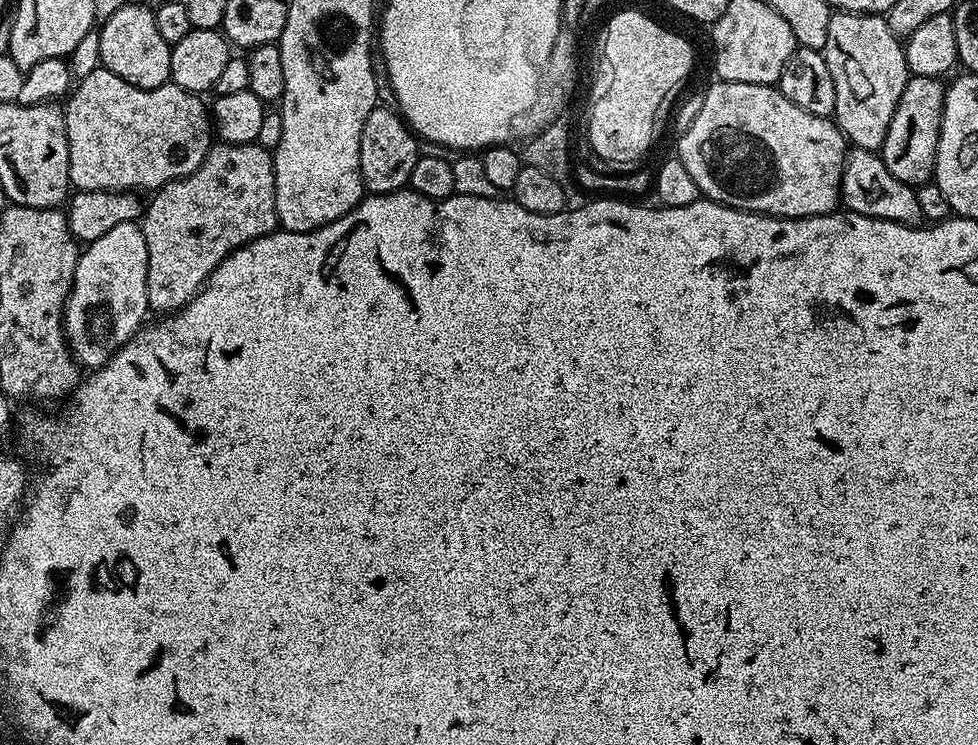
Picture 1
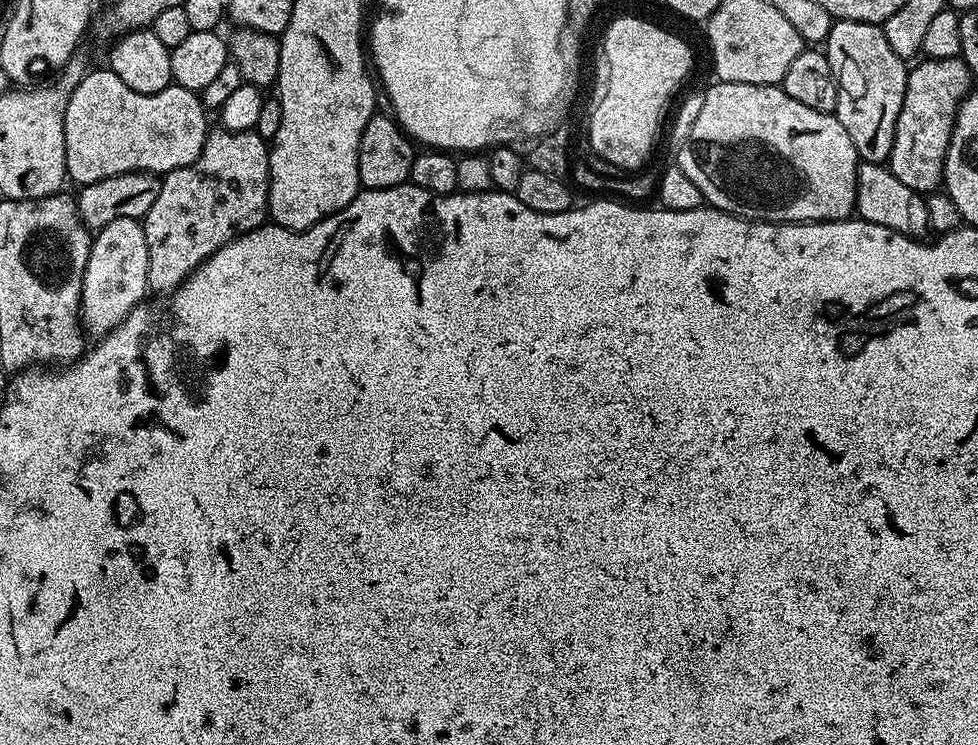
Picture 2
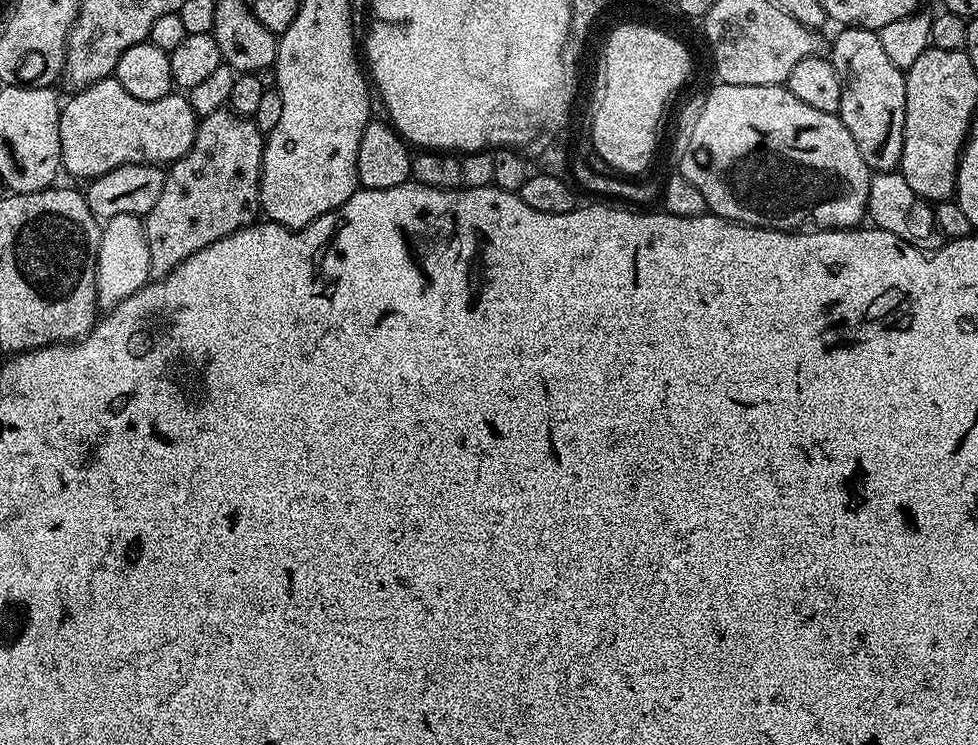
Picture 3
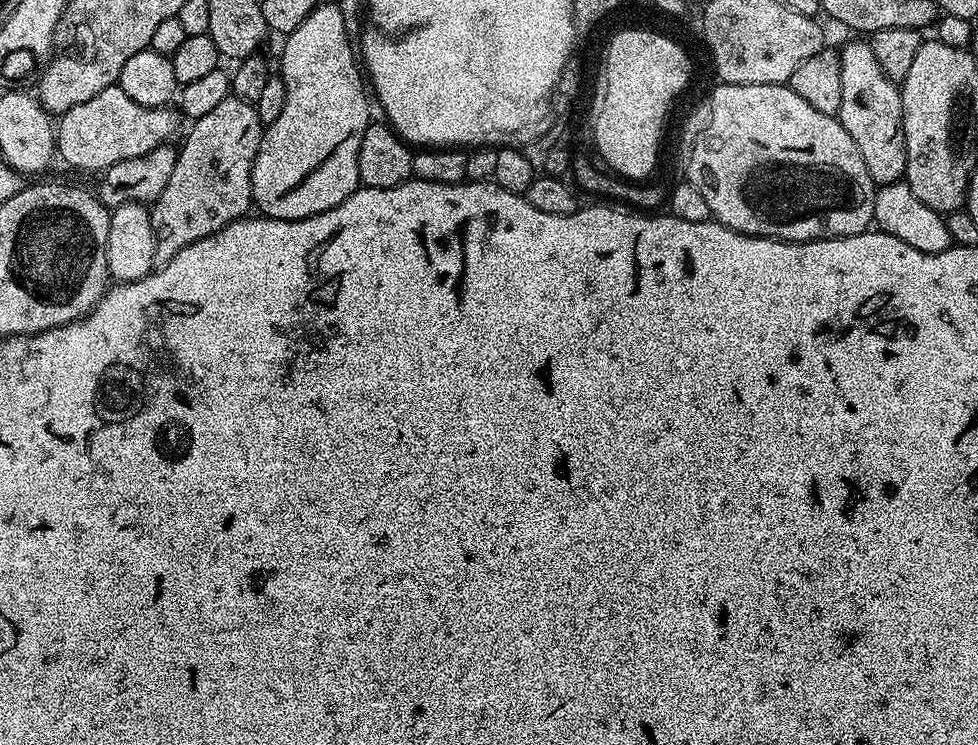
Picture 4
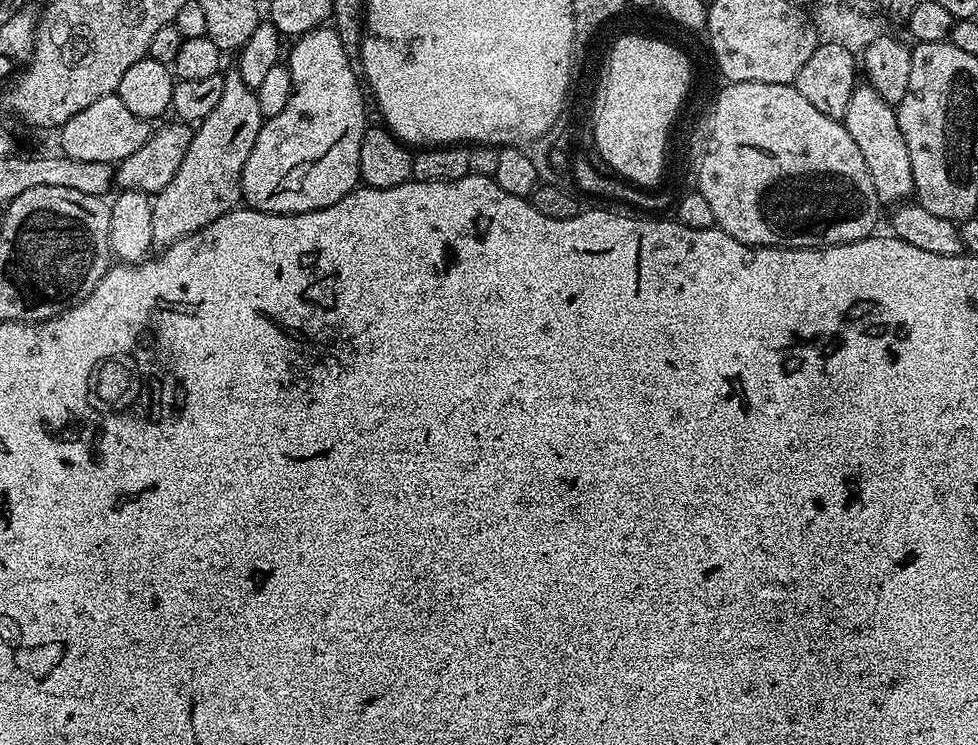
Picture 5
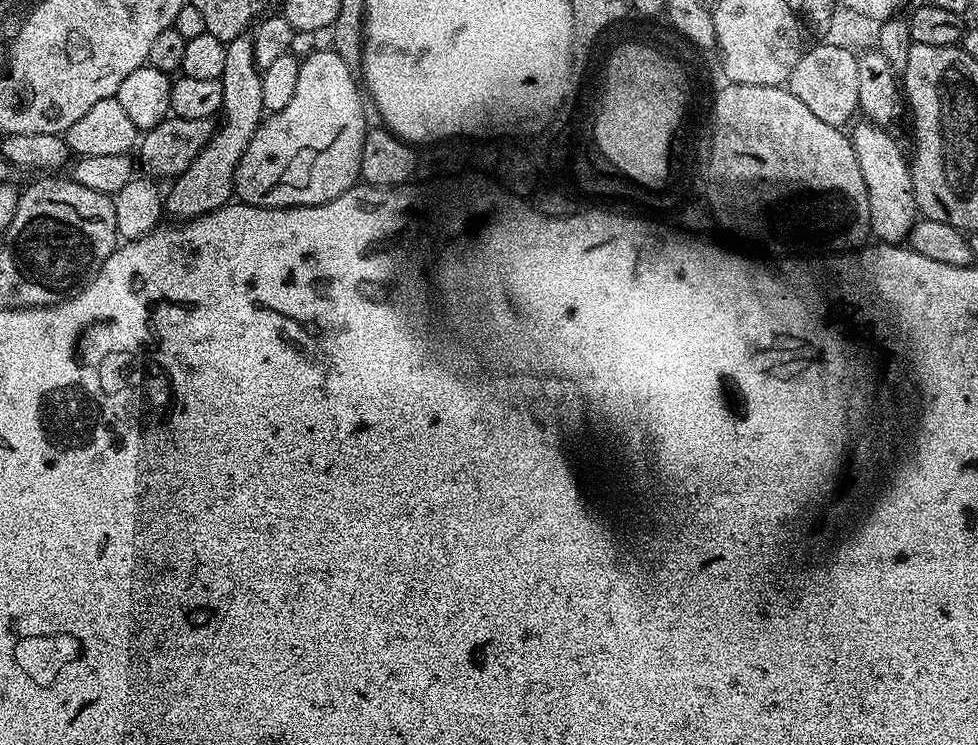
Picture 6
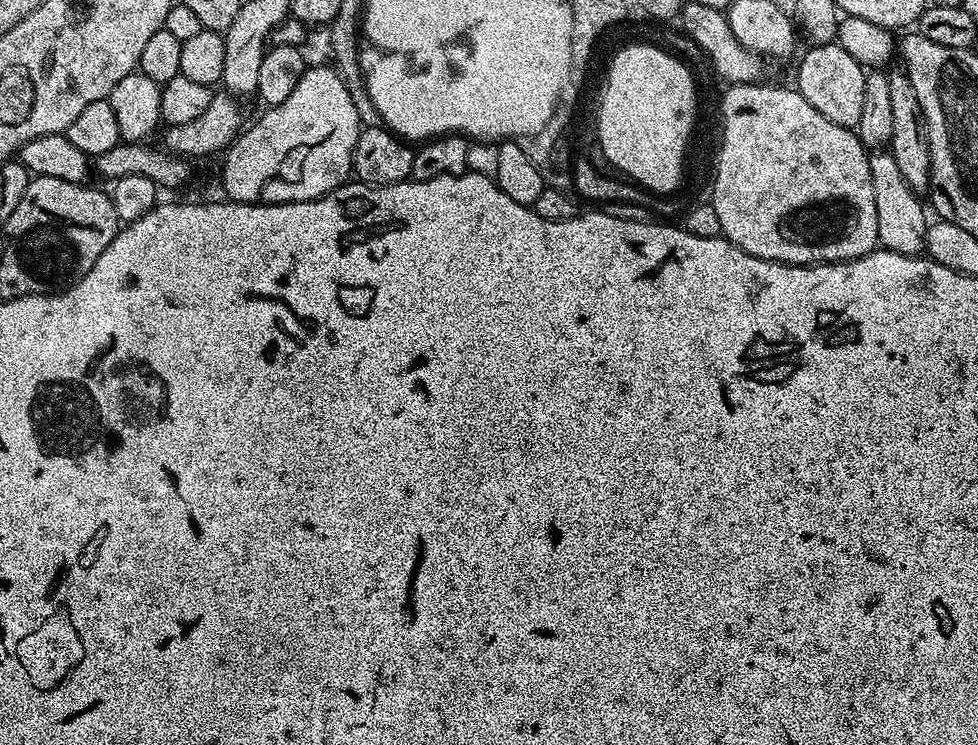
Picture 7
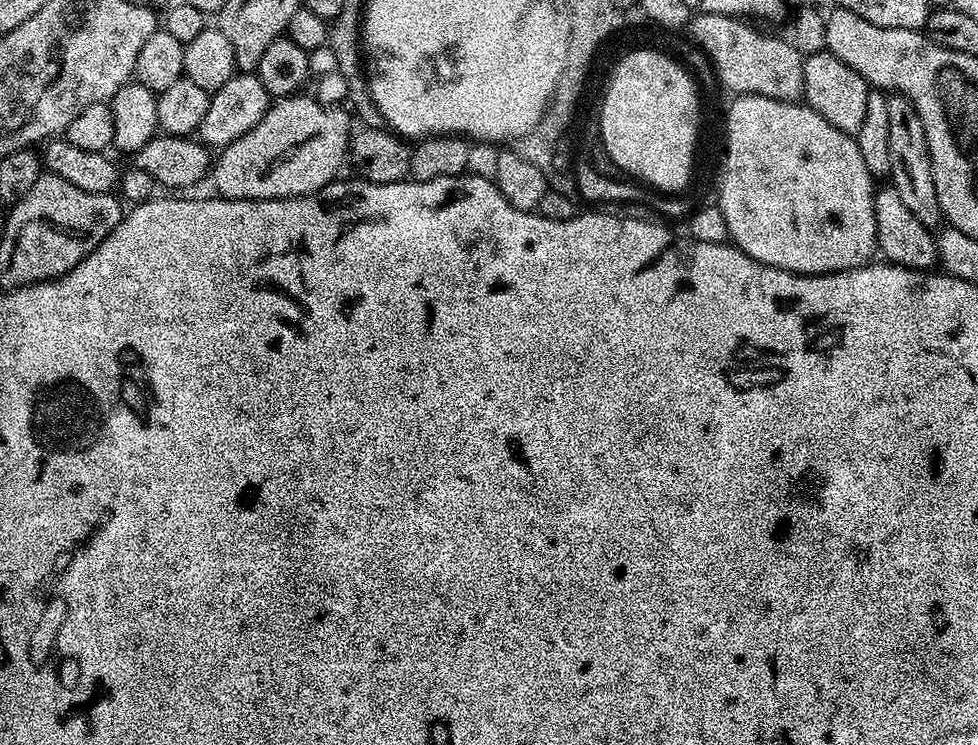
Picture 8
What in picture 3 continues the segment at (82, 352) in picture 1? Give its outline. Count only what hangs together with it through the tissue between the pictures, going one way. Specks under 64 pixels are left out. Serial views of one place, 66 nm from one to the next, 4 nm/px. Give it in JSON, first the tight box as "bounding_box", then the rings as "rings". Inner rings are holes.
{"bounding_box":[96,214,150,309],"rings":[[[118,214],[103,221],[96,263],[96,302],[101,309],[117,308],[130,294],[149,283],[150,250],[144,233],[144,220],[139,216]]]}

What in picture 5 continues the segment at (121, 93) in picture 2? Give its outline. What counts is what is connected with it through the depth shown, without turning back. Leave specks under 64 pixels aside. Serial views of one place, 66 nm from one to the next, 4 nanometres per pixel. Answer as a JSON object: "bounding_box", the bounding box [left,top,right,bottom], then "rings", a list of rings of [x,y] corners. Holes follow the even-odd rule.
{"bounding_box":[59,94,149,166],"rings":[[[113,94],[98,98],[98,102],[86,106],[86,110],[74,114],[74,118],[70,118],[59,128],[59,151],[70,158],[79,158],[82,162],[106,162],[115,166],[130,158],[130,154],[134,154],[134,150],[138,150],[138,146],[142,146],[149,135],[149,121],[138,118],[138,114],[133,114],[123,104],[122,98]]]}

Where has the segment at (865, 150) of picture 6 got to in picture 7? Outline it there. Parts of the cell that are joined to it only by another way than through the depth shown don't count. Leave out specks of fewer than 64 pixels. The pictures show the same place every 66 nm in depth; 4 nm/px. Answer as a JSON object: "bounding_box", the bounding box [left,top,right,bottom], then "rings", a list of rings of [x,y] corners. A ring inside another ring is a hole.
{"bounding_box":[868,151,930,257],"rings":[[[873,151],[868,161],[870,162],[870,178],[874,186],[874,206],[878,206],[879,247],[894,254],[919,257],[924,252],[924,243],[930,223],[925,203],[923,206],[920,202],[921,197],[912,192],[910,186],[906,186],[891,152]]]}

